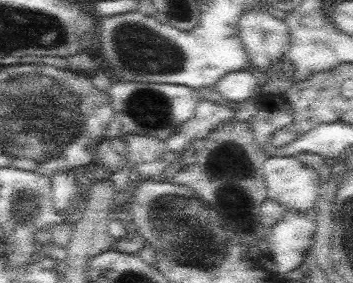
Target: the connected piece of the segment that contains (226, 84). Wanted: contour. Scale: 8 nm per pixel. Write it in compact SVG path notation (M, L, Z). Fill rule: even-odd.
M241 70L225 75L213 91L217 95L223 95L223 97L215 97L215 99L229 99L229 101L239 103L258 97L262 94L262 86L251 71Z

